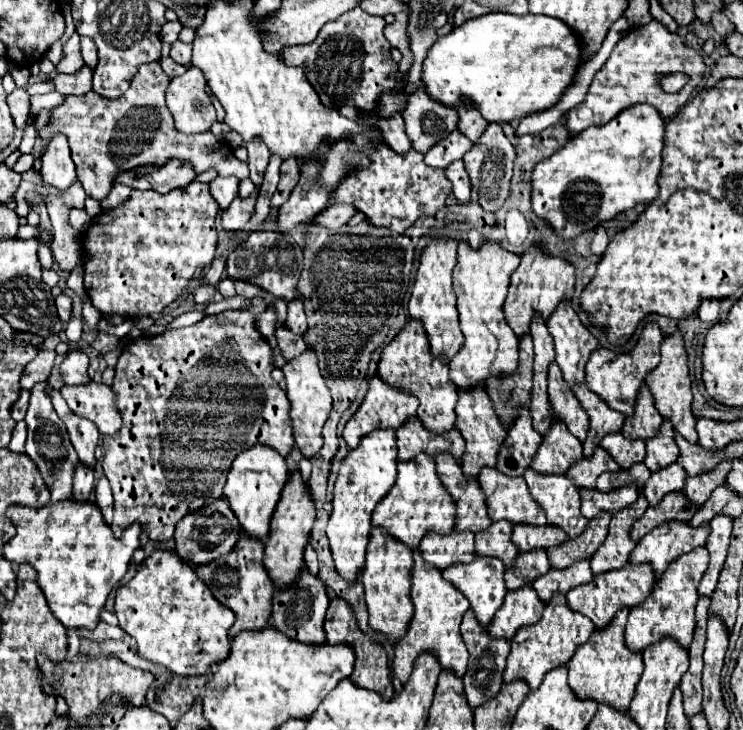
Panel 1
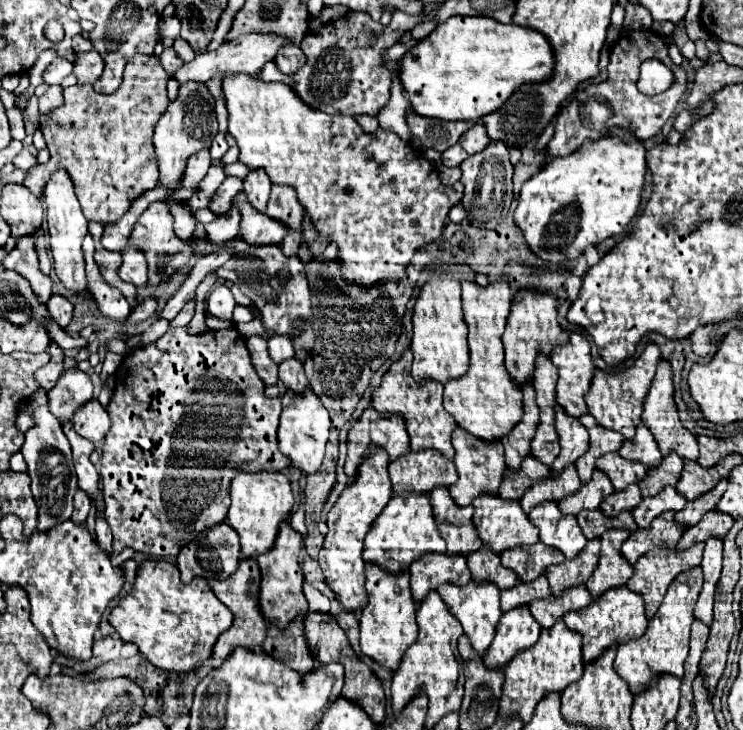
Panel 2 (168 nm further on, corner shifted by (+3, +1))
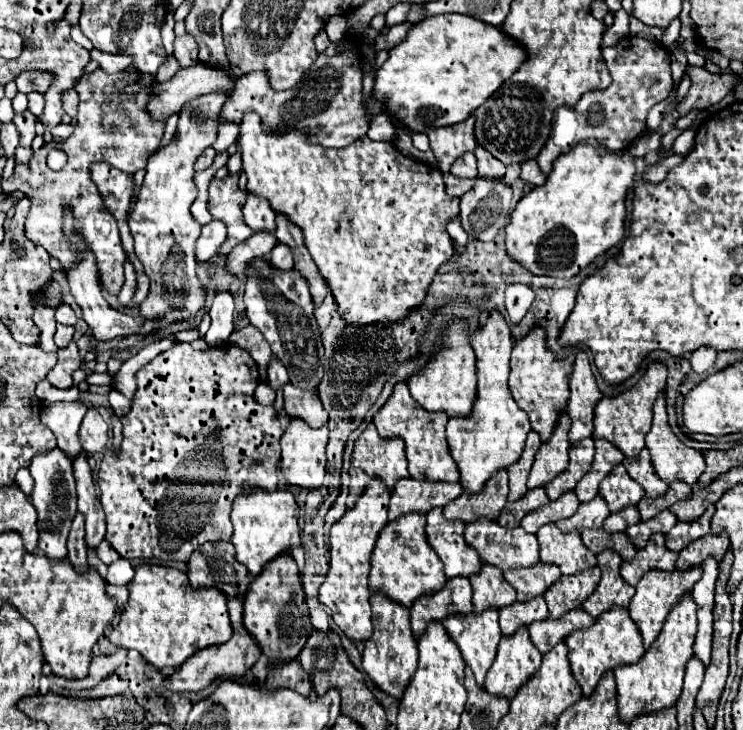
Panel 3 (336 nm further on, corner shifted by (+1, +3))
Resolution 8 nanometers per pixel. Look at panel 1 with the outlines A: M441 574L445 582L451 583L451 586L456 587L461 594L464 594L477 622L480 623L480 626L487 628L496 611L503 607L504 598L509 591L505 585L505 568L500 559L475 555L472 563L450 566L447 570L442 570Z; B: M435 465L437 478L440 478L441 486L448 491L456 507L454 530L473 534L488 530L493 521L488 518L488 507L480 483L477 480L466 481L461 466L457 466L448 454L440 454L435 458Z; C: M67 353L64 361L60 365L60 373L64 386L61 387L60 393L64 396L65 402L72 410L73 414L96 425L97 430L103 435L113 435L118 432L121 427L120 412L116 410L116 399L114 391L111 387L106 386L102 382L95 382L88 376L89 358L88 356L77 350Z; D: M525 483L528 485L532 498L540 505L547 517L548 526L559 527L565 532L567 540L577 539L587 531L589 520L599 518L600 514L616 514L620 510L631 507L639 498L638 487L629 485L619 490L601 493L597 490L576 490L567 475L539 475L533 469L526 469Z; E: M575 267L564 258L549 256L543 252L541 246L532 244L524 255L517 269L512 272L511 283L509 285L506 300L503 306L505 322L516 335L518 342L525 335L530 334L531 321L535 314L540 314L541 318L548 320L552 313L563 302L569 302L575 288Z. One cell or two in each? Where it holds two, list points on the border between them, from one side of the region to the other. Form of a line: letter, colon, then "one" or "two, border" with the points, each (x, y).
A: one
B: one
C: two, border (91, 382), (85, 385), (64, 386)
D: two, border (579, 490), (580, 512), (588, 520)
E: one

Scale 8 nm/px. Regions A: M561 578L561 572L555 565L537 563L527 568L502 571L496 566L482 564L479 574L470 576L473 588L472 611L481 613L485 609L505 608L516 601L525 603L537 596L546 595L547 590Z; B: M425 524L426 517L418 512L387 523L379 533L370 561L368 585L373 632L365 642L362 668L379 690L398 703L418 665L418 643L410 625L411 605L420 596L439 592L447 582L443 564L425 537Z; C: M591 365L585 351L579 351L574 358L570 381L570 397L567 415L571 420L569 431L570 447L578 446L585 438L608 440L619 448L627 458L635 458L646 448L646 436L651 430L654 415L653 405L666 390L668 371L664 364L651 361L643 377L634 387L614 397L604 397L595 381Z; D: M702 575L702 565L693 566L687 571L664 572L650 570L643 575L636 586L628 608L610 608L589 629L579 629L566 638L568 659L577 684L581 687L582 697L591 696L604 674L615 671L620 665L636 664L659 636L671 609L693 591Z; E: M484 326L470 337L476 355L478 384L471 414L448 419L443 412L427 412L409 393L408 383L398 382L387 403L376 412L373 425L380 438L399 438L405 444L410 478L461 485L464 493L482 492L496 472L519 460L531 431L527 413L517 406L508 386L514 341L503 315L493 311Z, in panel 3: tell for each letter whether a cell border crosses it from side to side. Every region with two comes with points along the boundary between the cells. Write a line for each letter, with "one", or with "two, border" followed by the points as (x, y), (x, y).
A: two, border (504, 571), (503, 577), (514, 590), (516, 600)
B: two, border (370, 595), (377, 592), (383, 593), (389, 599), (401, 603), (409, 609)
C: two, border (604, 397), (595, 405), (593, 410), (592, 437)
D: two, border (628, 608), (628, 614), (638, 629), (645, 651)
E: two, border (448, 419), (445, 427), (445, 438), (448, 454), (456, 463), (458, 469), (458, 481)

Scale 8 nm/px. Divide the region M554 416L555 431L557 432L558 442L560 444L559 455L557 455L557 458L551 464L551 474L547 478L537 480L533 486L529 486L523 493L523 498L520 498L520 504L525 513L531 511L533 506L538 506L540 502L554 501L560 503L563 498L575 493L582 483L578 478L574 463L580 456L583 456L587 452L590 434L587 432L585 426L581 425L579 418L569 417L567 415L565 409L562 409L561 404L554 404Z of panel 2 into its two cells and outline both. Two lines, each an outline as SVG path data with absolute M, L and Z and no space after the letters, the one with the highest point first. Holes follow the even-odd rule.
M554 404L554 416L560 451L551 464L551 469L560 473L560 470L564 470L565 466L574 464L580 456L587 452L590 434L585 426L581 425L579 418L567 415L561 404Z
M574 464L565 466L560 473L551 469L551 474L547 478L537 480L533 486L529 486L520 498L522 510L528 513L533 506L538 506L540 502L554 501L560 503L563 498L569 497L581 485L578 478L576 466Z

